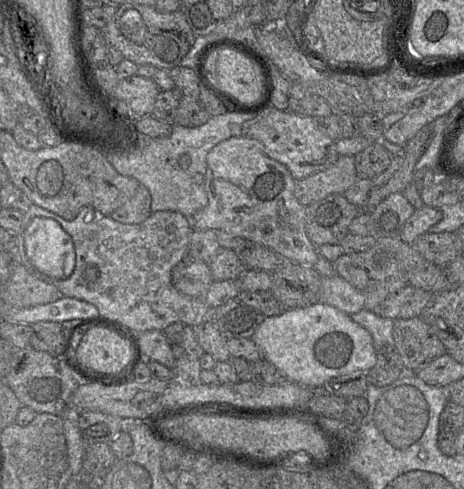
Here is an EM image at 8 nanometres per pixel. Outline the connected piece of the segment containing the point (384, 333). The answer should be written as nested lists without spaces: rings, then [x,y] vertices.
[[[363,309],[350,315],[353,321],[369,331],[376,348],[394,349],[393,327],[394,320],[385,318],[377,312]]]

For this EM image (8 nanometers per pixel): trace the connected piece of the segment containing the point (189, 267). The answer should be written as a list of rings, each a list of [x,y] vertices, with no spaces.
[[[188,255],[173,268],[171,280],[180,293],[194,298],[203,298],[214,281],[209,265]]]

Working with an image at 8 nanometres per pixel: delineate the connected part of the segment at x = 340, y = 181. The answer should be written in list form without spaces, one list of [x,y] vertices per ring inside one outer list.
[[[340,156],[329,168],[307,178],[296,180],[294,195],[298,202],[309,206],[332,194],[344,194],[357,180],[354,156]]]

